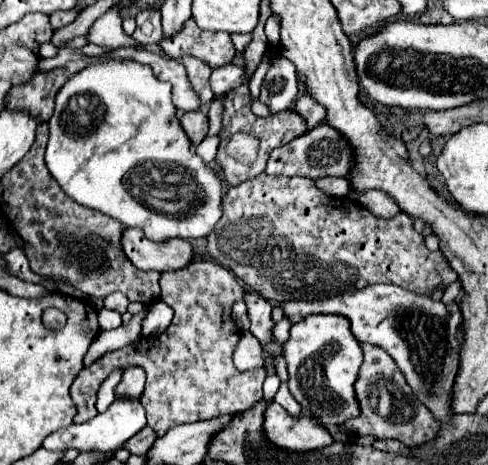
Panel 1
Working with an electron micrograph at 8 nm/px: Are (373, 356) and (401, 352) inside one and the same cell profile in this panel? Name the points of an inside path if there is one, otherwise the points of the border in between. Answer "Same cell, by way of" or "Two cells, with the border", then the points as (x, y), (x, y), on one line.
Two cells, with the border (360, 343), (373, 344), (385, 349), (392, 357), (392, 360), (396, 362), (402, 374), (404, 374), (406, 382), (414, 391), (414, 394), (441, 422)

